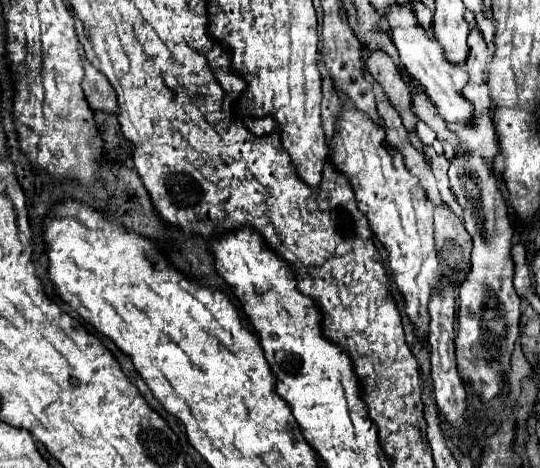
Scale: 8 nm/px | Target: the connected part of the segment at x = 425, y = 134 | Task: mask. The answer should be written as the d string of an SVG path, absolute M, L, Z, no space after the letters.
M418 121L418 125L416 125L416 131L418 131L418 137L422 139L422 143L426 145L426 147L430 147L432 143L434 143L434 139L436 139L436 133L426 125L426 123L422 123L422 121Z

